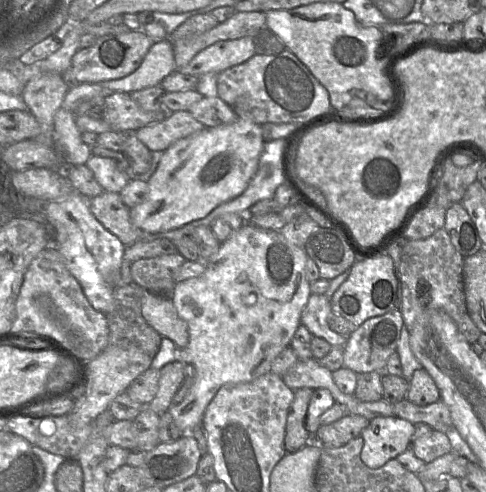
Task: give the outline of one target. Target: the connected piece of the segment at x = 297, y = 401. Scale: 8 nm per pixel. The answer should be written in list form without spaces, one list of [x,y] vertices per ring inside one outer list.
[[[310,388],[294,391],[285,428],[284,447],[287,454],[300,450],[308,443],[311,433],[306,429],[306,415],[313,391]]]

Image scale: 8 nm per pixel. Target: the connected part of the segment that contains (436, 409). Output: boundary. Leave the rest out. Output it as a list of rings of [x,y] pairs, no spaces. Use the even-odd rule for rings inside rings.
[[[405,398],[394,404],[394,416],[412,424],[428,424],[433,430],[443,433],[452,427],[449,408],[441,399],[433,404],[419,406]]]

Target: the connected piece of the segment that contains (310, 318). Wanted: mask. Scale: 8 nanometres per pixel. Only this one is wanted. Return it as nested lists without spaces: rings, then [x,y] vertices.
[[[311,293],[301,313],[300,322],[313,336],[325,339],[332,347],[344,347],[348,337],[336,333],[329,327],[331,312],[330,300],[325,294]]]

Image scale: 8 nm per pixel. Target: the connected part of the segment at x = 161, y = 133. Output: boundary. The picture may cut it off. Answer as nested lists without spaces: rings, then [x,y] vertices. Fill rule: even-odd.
[[[177,111],[158,123],[139,128],[136,134],[151,152],[165,151],[174,142],[204,128],[205,125],[195,119],[189,111]]]

